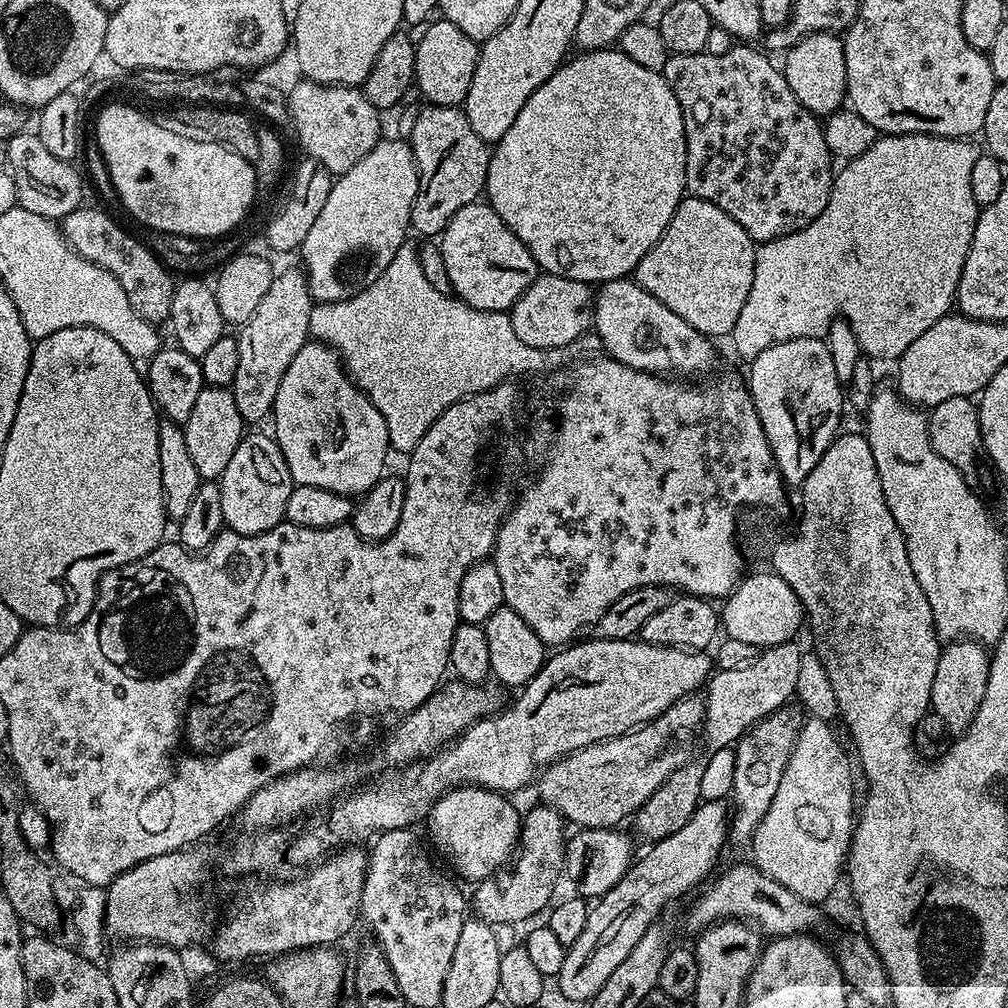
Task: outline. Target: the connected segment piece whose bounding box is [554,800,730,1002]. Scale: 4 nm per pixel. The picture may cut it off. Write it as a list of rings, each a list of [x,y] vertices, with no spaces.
[[[705,800],[692,815],[690,822],[682,826],[682,830],[655,841],[649,847],[652,849],[640,861],[637,859],[624,876],[616,881],[616,885],[589,907],[586,927],[582,930],[582,934],[578,934],[578,942],[567,945],[566,962],[562,962],[562,970],[554,978],[554,984],[560,987],[561,994],[568,1000],[591,1001],[592,997],[598,994],[598,990],[606,986],[606,978],[610,978],[610,974],[614,974],[614,970],[618,970],[618,966],[626,962],[626,954],[630,954],[630,950],[638,946],[638,938],[642,938],[642,934],[646,934],[646,930],[657,923],[660,911],[671,900],[678,899],[683,892],[690,891],[695,884],[705,883],[704,878],[715,866],[724,843],[729,843],[729,840],[729,805],[724,800]]]

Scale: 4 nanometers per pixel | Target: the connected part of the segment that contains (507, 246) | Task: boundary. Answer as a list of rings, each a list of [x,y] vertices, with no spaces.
[[[486,202],[462,206],[440,233],[438,243],[452,292],[471,308],[508,312],[537,278],[538,265],[530,250]]]

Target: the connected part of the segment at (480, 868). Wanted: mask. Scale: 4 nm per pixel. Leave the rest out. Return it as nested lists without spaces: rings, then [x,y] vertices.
[[[465,786],[451,788],[432,804],[426,817],[431,847],[436,847],[448,859],[447,867],[461,881],[486,880],[513,859],[518,848],[522,816],[508,800],[511,799],[507,795],[492,792],[489,788]]]

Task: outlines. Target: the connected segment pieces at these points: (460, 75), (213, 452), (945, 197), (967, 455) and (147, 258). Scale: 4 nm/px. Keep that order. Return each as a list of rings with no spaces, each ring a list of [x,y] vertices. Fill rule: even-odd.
[[[443,18],[433,19],[424,30],[420,40],[418,36],[415,41],[415,87],[417,89],[420,87],[420,92],[425,96],[428,104],[450,106],[451,108],[463,105],[480,57],[477,41],[466,38],[466,34],[462,34],[462,30],[458,30],[458,26],[454,26],[452,22]]]
[[[205,386],[202,394],[194,401],[194,410],[190,418],[182,425],[186,434],[186,446],[190,449],[190,459],[197,468],[201,481],[216,480],[219,473],[226,470],[234,450],[238,450],[240,441],[246,435],[246,422],[238,414],[238,402],[234,402],[231,387],[213,388]]]
[[[902,132],[884,134],[876,139],[870,150],[858,154],[858,158],[847,161],[844,168],[835,173],[830,190],[830,198],[826,202],[826,210],[810,222],[802,230],[794,234],[786,234],[782,238],[763,241],[757,247],[754,262],[754,282],[750,282],[750,298],[746,298],[746,306],[742,306],[742,314],[738,314],[738,322],[734,322],[734,330],[730,341],[736,352],[745,362],[760,359],[770,346],[785,344],[798,338],[814,338],[819,341],[828,332],[830,322],[843,317],[854,330],[860,343],[860,351],[865,357],[877,360],[895,361],[923,332],[930,330],[934,322],[953,311],[958,282],[962,278],[962,266],[966,266],[966,254],[970,254],[970,242],[974,238],[976,219],[981,209],[974,202],[974,193],[970,191],[970,173],[974,170],[974,162],[982,154],[981,149],[972,145],[973,141],[959,136],[931,136],[925,132]]]
[[[966,396],[946,398],[946,402],[938,402],[930,409],[927,418],[928,435],[934,450],[938,454],[942,454],[942,458],[946,458],[946,462],[950,462],[950,466],[954,466],[960,471],[962,478],[969,484],[973,492],[984,498],[994,495],[997,477],[986,467],[979,407]]]
[[[87,206],[75,208],[70,214],[66,214],[62,221],[62,231],[68,239],[68,245],[78,255],[118,278],[118,286],[122,286],[122,290],[126,290],[126,298],[130,298],[130,306],[134,306],[134,310],[138,310],[138,314],[146,318],[146,322],[160,326],[163,325],[163,320],[165,323],[171,317],[177,281],[149,245],[147,248],[142,241],[135,240],[106,213]]]

